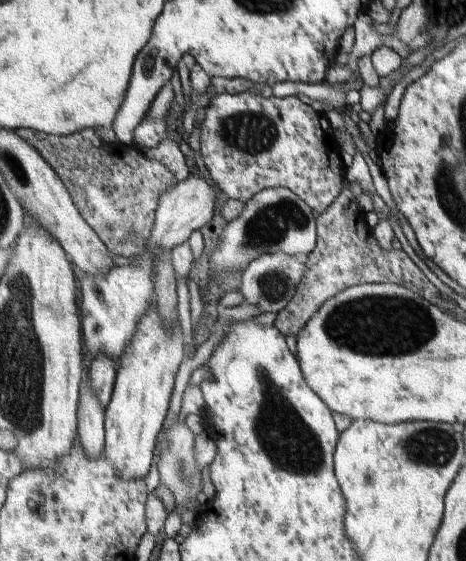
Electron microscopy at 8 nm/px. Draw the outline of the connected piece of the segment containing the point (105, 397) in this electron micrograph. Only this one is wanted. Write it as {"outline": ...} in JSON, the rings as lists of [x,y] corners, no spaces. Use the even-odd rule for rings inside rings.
{"outline":[[[104,354],[96,356],[90,363],[88,382],[102,408],[106,409],[110,403],[117,368],[116,362]]]}

